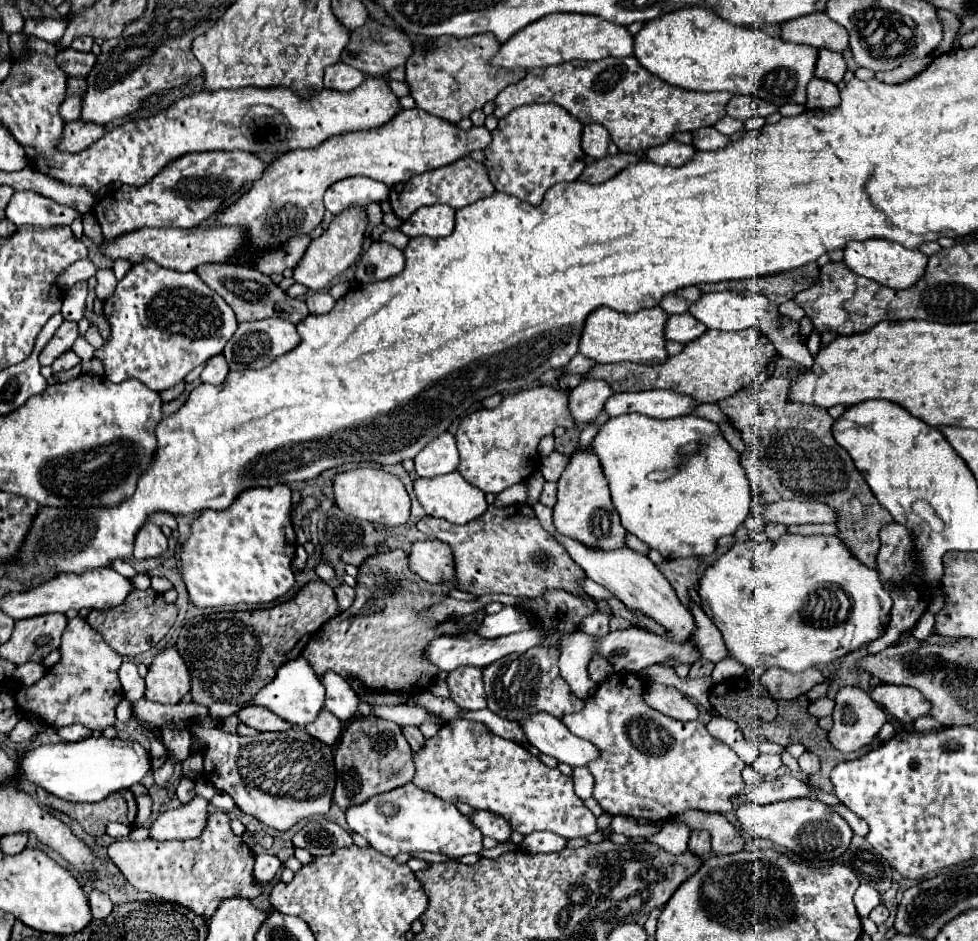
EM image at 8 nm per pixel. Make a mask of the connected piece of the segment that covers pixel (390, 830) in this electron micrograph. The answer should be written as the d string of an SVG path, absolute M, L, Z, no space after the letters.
M404 784L390 792L372 796L368 802L346 810L346 820L352 832L364 836L372 848L384 856L400 852L438 852L448 858L462 858L482 850L482 832L454 804L418 788Z

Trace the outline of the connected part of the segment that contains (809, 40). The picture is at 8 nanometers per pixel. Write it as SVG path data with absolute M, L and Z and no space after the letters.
M824 12L794 18L794 22L784 22L782 24L782 38L790 40L790 42L796 42L796 44L810 44L814 48L830 48L830 50L836 50L836 52L844 52L848 48L848 32L846 32L846 28L836 24Z

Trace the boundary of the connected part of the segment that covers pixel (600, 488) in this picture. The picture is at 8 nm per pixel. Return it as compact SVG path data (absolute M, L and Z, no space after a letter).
M576 452L570 458L564 474L558 480L558 502L554 504L554 526L560 534L578 540L580 544L594 550L616 550L626 546L626 530L614 514L610 502L610 490L598 466L598 458L590 452Z

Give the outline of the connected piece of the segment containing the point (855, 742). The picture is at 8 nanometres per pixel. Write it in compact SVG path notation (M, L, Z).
M844 686L838 690L832 718L834 718L834 726L828 734L828 740L840 752L854 752L854 750L868 746L888 720L886 712L864 690L854 688L854 686Z

